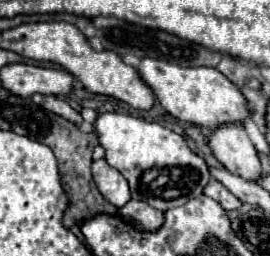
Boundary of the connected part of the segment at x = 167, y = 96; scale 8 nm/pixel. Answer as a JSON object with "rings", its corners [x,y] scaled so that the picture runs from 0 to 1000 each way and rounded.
{"rings":[[[533,223],[519,230],[511,285],[526,316],[563,348],[600,426],[667,473],[770,488],[793,504],[822,480],[874,480],[919,457],[904,371],[867,324],[852,324],[815,277],[785,262],[667,262],[600,230]]]}

